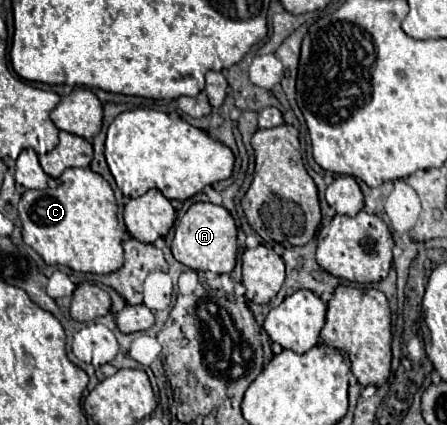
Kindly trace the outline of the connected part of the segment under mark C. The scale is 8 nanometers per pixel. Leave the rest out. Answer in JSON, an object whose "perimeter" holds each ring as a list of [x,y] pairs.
{"perimeter":[[[76,167],[66,169],[60,177],[56,177],[56,179],[50,177],[46,189],[42,189],[42,191],[26,191],[26,193],[22,195],[22,199],[20,199],[20,203],[18,203],[18,213],[20,213],[20,221],[22,221],[24,243],[30,245],[48,265],[66,265],[66,267],[70,267],[70,269],[74,269],[74,271],[82,271],[82,273],[114,273],[114,271],[118,271],[118,269],[122,267],[122,263],[124,263],[124,253],[122,253],[122,235],[124,235],[124,233],[120,231],[118,217],[116,217],[114,191],[112,191],[110,183],[108,183],[102,175],[94,173],[94,171],[88,169],[88,167],[84,167],[84,169],[76,169]]]}

